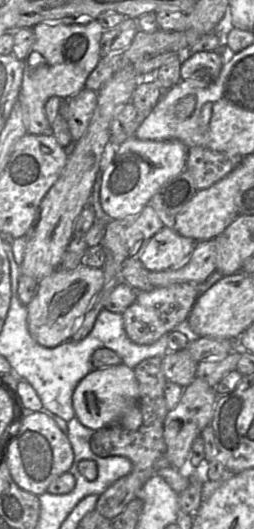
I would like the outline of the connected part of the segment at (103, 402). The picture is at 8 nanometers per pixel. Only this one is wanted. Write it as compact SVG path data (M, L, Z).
M125 364L93 369L78 383L72 395L75 417L94 431L110 424L120 424L132 431L138 430L143 421L138 400L139 385L134 369Z

